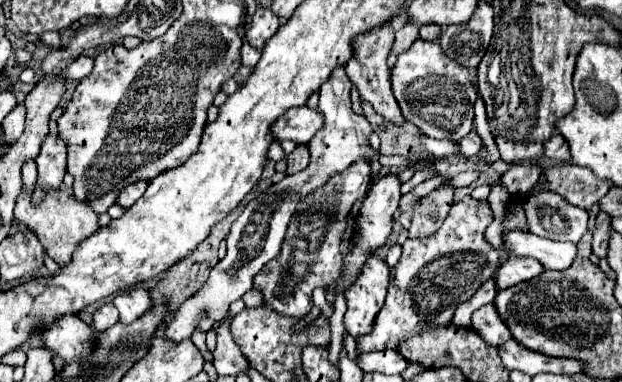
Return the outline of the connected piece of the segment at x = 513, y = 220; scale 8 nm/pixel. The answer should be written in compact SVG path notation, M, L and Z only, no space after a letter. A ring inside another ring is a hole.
M534 184L526 194L518 194L512 196L506 210L504 210L504 222L502 222L502 236L510 230L522 230L528 232L528 224L526 224L526 212L524 212L524 204L528 202L528 196L534 196L536 192L542 192L544 188L538 184Z

